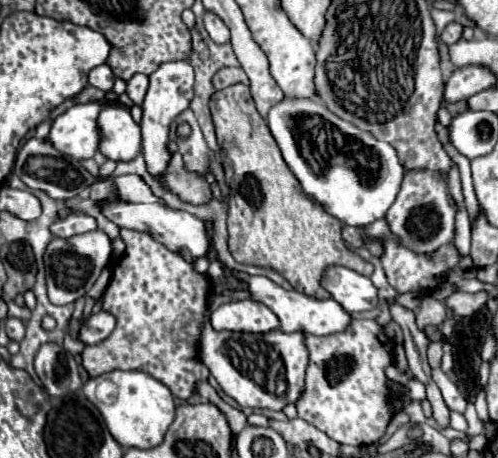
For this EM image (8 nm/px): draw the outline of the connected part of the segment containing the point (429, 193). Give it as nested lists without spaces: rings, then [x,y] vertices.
[[[424,169],[424,171],[408,171],[404,175],[400,193],[392,203],[392,207],[388,209],[386,219],[392,233],[398,235],[408,249],[430,253],[440,245],[454,241],[454,215],[456,207],[452,197],[448,195],[446,175]]]

